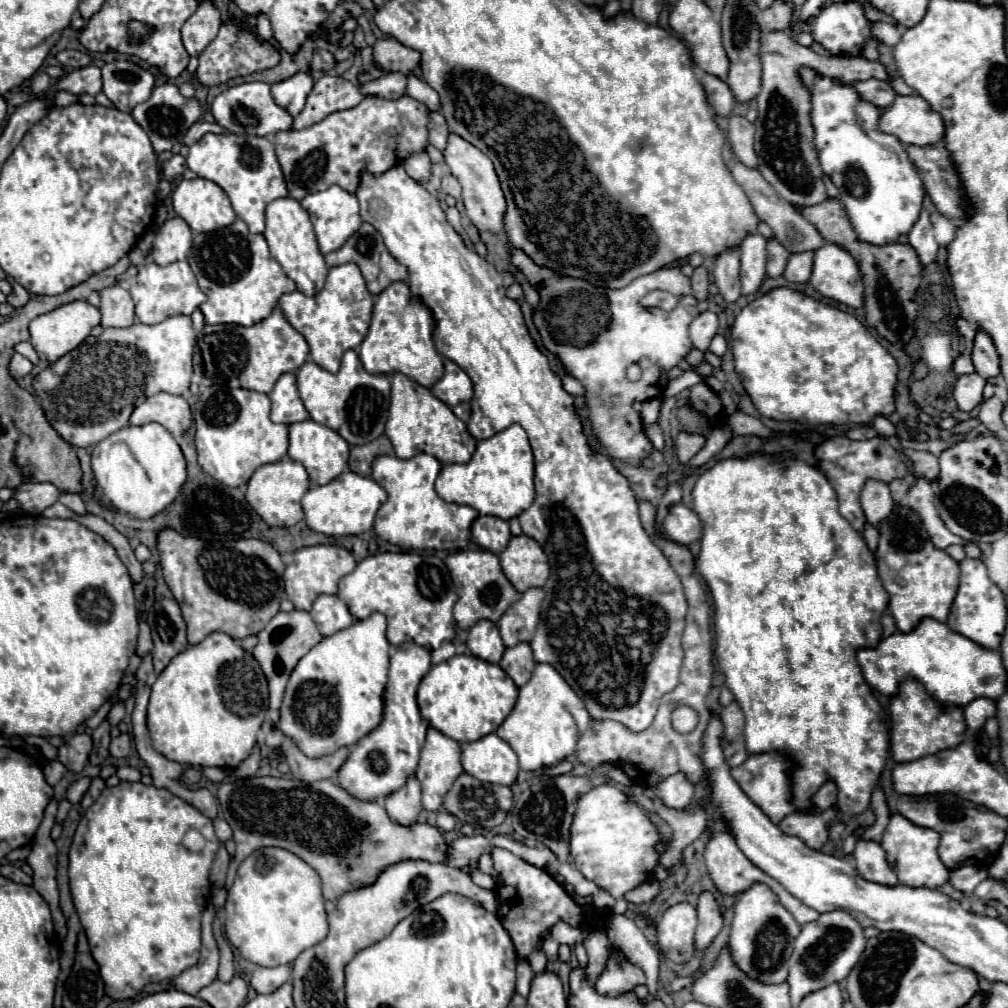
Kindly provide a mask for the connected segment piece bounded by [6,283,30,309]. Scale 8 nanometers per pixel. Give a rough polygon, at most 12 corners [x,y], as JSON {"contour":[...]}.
{"contour":[[14,283],[6,297],[12,307],[24,307],[30,297],[28,291]]}

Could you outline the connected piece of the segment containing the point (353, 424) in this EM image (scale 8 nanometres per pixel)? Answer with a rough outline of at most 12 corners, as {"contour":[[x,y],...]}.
{"contour":[[356,351],[340,371],[314,361],[296,371],[316,423],[350,445],[384,433],[390,377]]}

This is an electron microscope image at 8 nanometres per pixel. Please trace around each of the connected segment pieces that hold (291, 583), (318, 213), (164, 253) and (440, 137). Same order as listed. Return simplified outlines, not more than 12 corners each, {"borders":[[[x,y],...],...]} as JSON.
{"borders":[[[334,545],[304,547],[284,571],[296,609],[354,571],[354,557]],[[338,185],[306,195],[322,255],[362,225],[358,199]],[[166,219],[152,247],[158,265],[184,261],[192,231],[184,219]],[[440,111],[428,113],[428,141],[446,147],[448,127]]]}

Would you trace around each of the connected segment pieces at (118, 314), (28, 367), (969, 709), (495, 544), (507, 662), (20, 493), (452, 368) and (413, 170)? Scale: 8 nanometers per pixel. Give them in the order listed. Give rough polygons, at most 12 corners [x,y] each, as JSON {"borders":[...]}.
{"borders":[[[122,285],[102,289],[104,327],[130,327],[134,301]],[[14,353],[8,371],[14,379],[22,379],[32,371],[26,357]],[[978,697],[964,707],[968,731],[978,735],[996,701]],[[480,515],[472,541],[502,553],[510,537],[508,521]],[[528,643],[508,647],[500,667],[522,687],[536,667]],[[22,483],[14,499],[28,513],[42,513],[60,491],[52,483]],[[450,359],[432,393],[454,407],[472,397],[470,377]],[[414,153],[402,161],[412,179],[426,183],[430,177],[430,157]]]}

